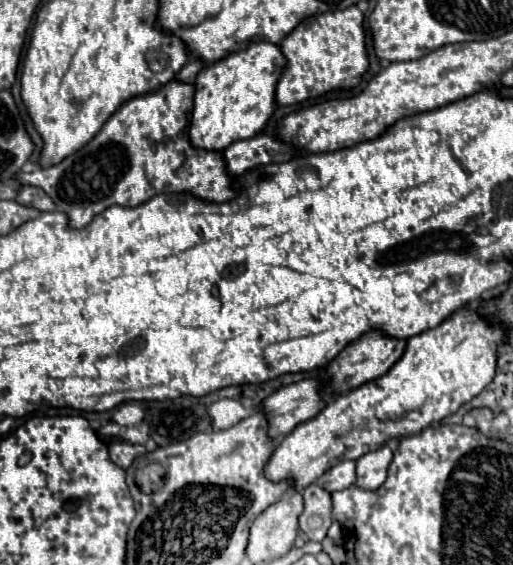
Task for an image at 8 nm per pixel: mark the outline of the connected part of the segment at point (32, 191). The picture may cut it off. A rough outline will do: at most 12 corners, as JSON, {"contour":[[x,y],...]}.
{"contour":[[23,186],[17,202],[41,212],[57,210],[37,186]]}

